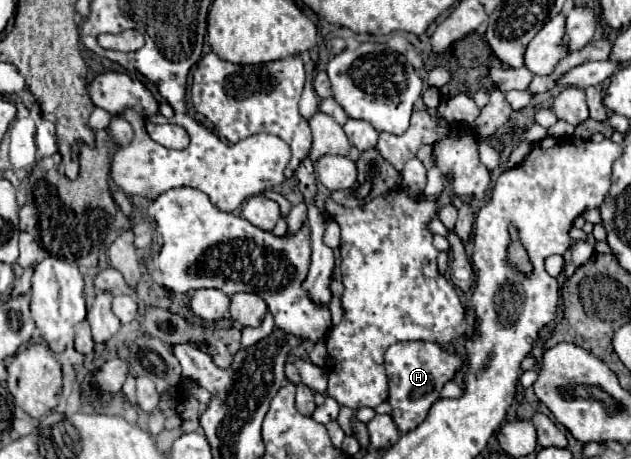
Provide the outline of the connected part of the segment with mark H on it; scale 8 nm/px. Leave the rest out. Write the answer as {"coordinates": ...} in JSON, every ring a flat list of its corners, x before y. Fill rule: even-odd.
{"coordinates":[[405,341,395,343,385,353,385,369,389,377,389,403,393,407,393,421,401,433,415,429,425,421,431,405,441,399,441,389,449,383,461,369,461,355,443,349,439,343,425,341]]}

